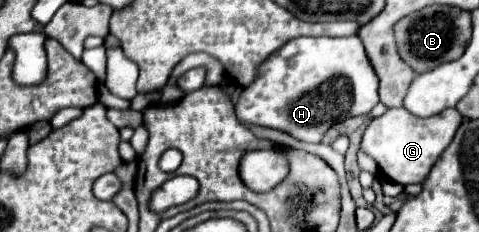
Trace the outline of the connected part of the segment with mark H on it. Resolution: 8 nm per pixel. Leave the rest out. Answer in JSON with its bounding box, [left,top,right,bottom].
[235,34,379,142]

